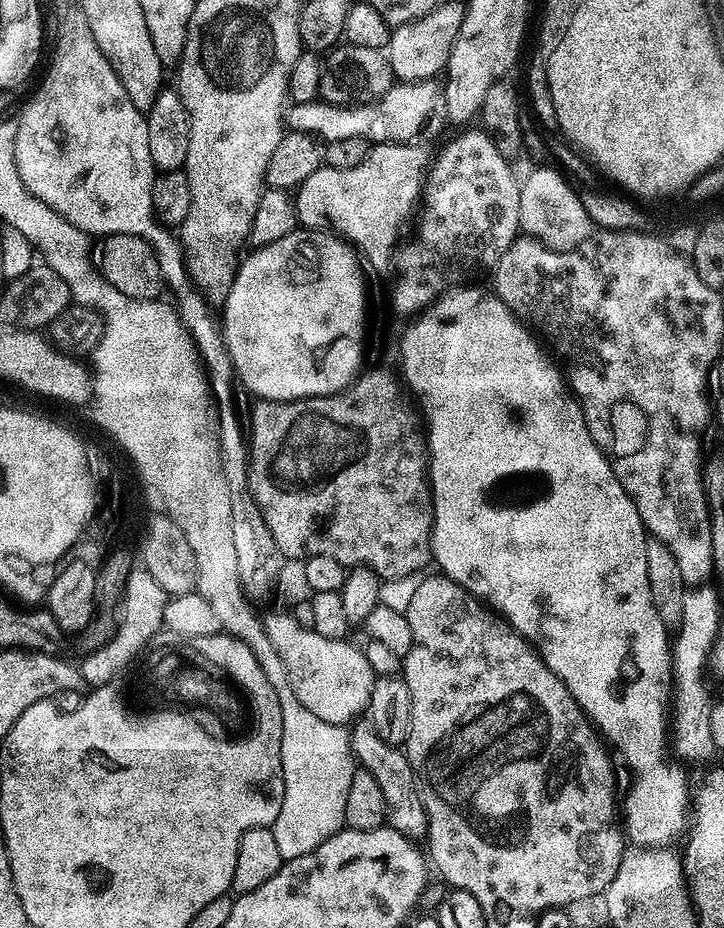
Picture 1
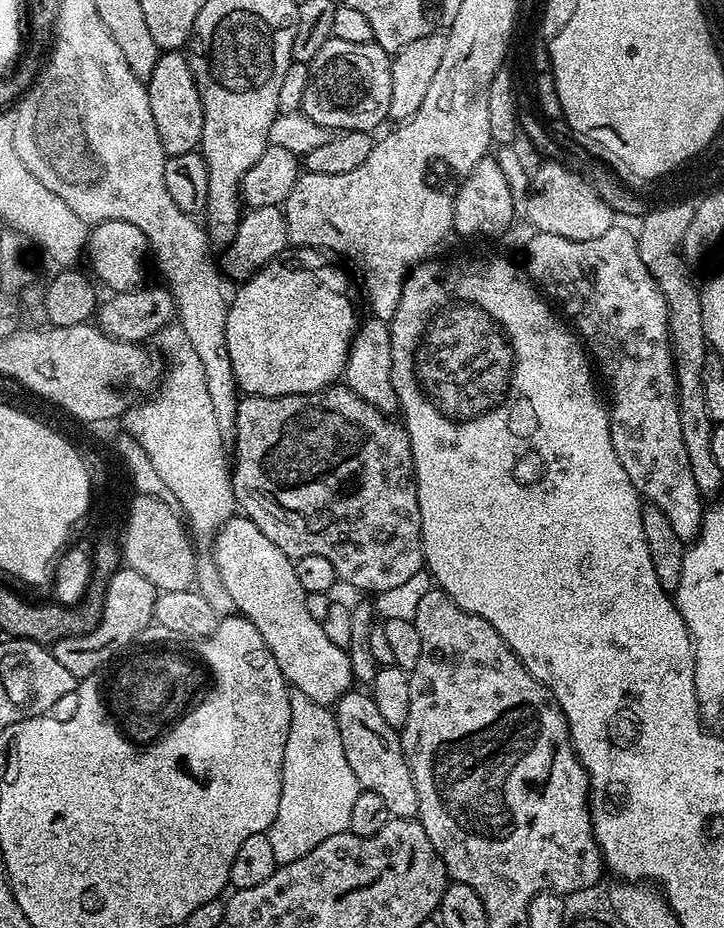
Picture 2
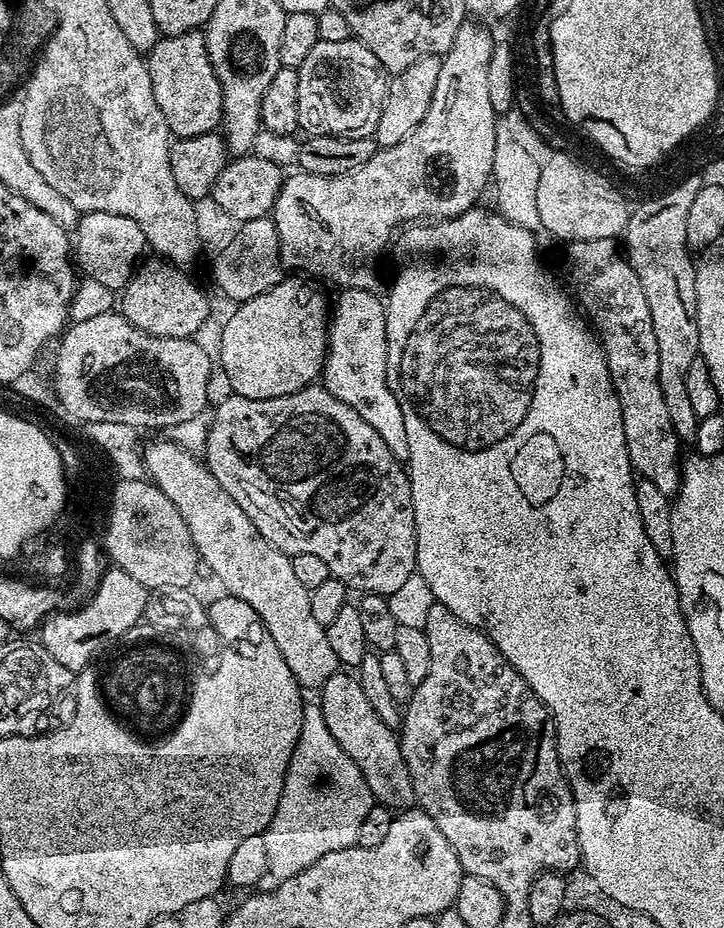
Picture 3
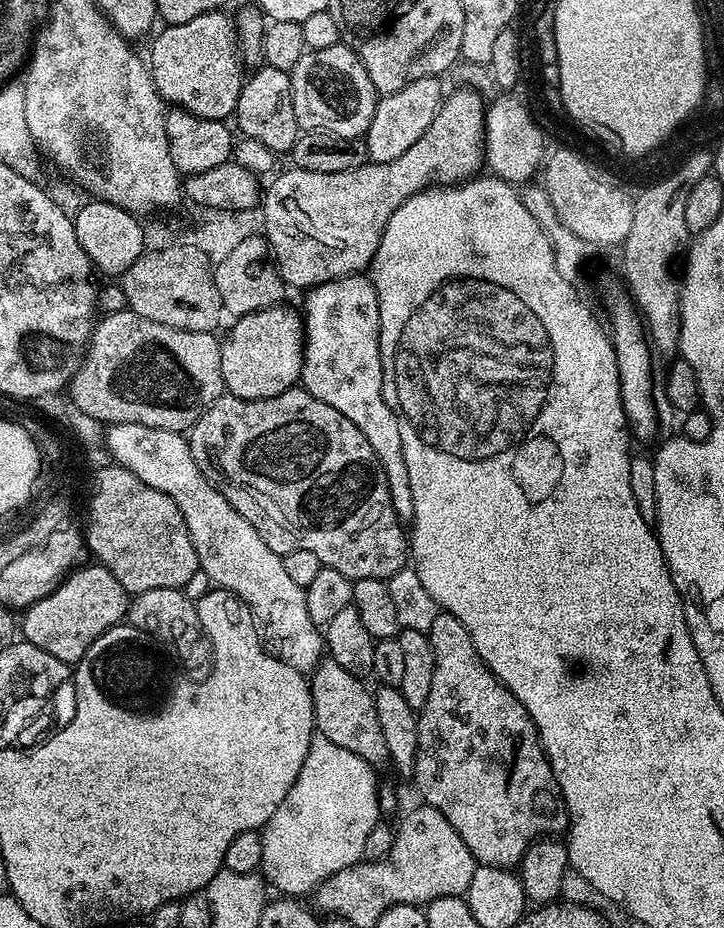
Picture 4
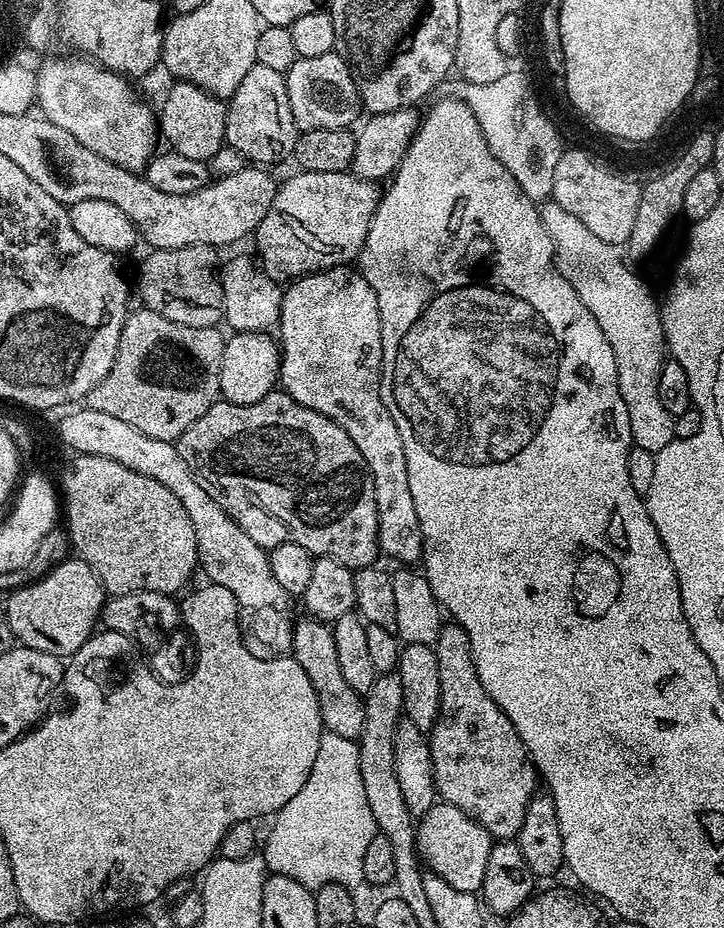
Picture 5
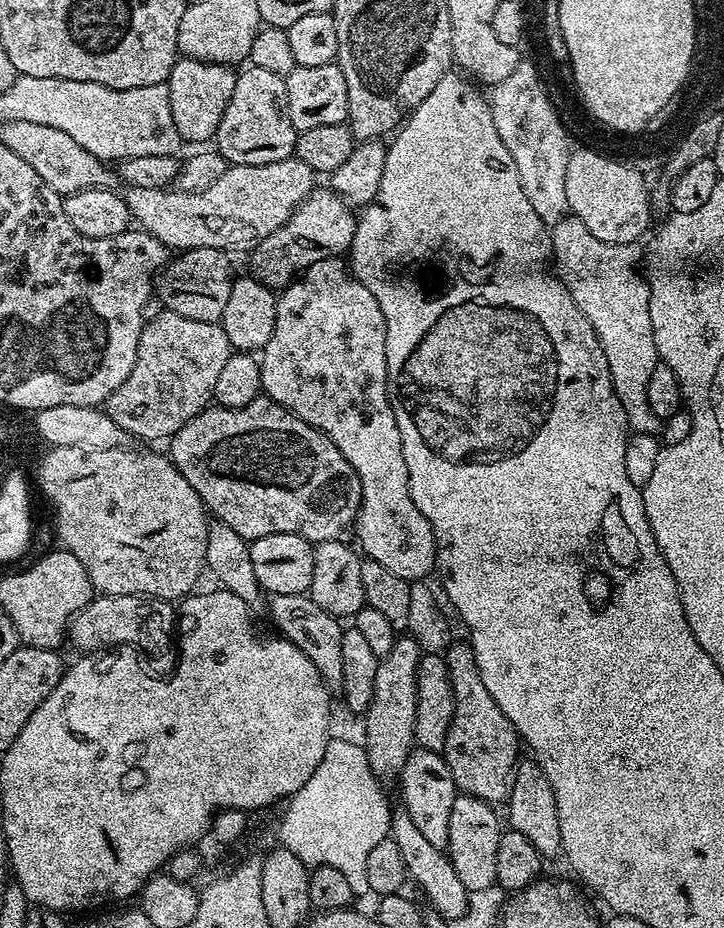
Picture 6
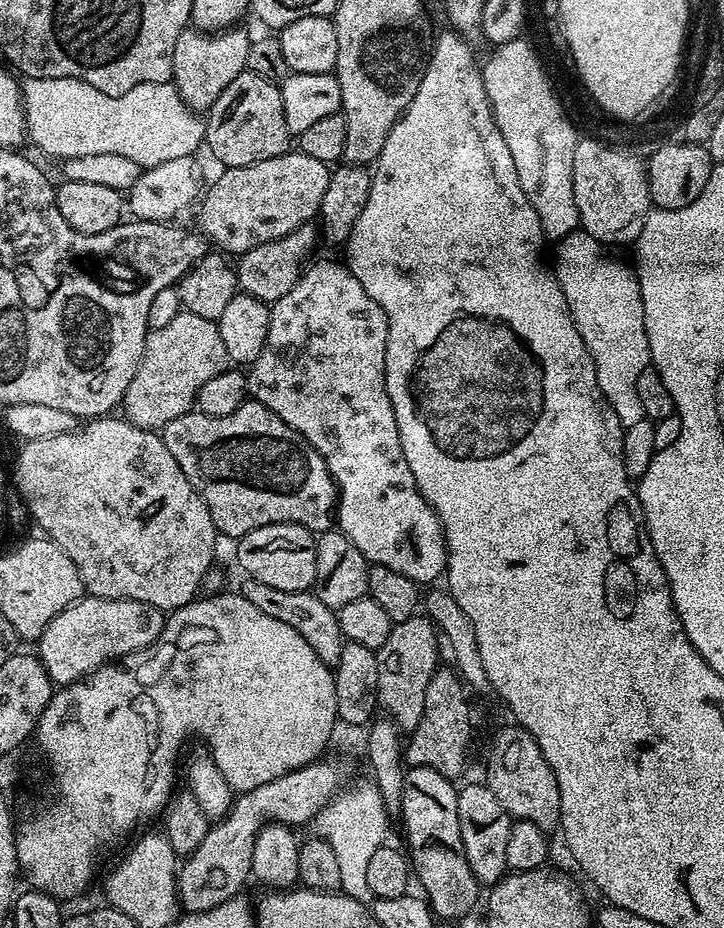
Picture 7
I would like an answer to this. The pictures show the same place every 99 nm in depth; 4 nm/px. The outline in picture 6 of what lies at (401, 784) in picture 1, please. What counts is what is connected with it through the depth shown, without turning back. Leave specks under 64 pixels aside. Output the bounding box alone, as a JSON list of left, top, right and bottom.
[268,594,344,694]

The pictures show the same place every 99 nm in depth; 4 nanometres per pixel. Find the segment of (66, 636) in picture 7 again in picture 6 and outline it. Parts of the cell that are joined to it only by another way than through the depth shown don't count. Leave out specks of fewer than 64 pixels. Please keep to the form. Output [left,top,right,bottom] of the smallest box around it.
[66,595,178,674]

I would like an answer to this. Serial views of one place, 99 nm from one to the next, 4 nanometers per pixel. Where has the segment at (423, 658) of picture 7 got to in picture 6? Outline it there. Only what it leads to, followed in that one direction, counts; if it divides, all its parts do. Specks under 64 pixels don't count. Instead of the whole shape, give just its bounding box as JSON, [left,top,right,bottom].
[362,634,422,782]

